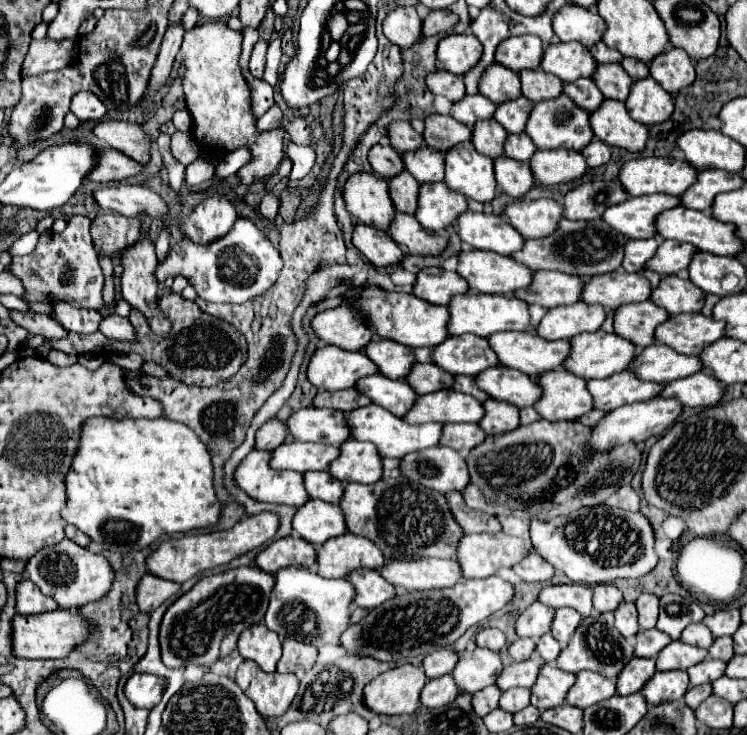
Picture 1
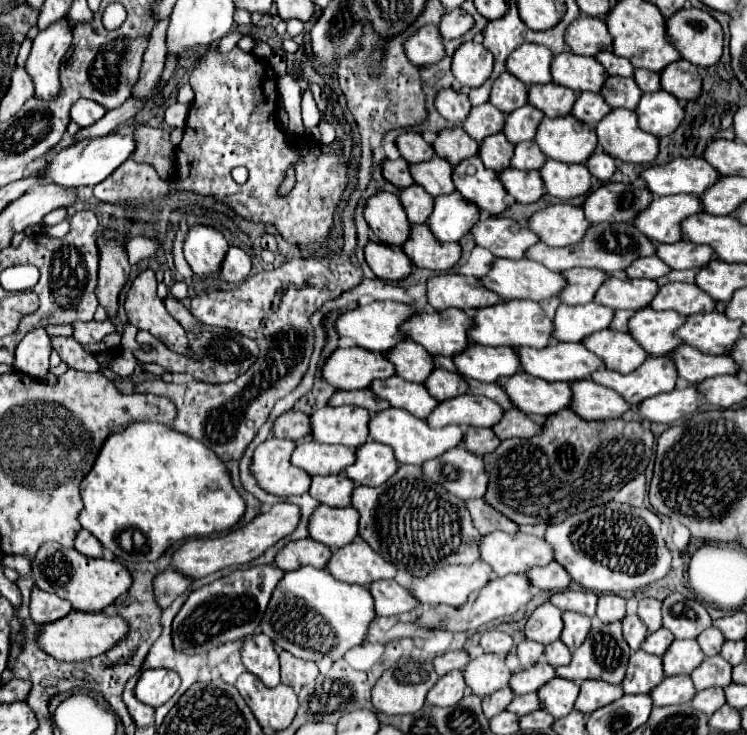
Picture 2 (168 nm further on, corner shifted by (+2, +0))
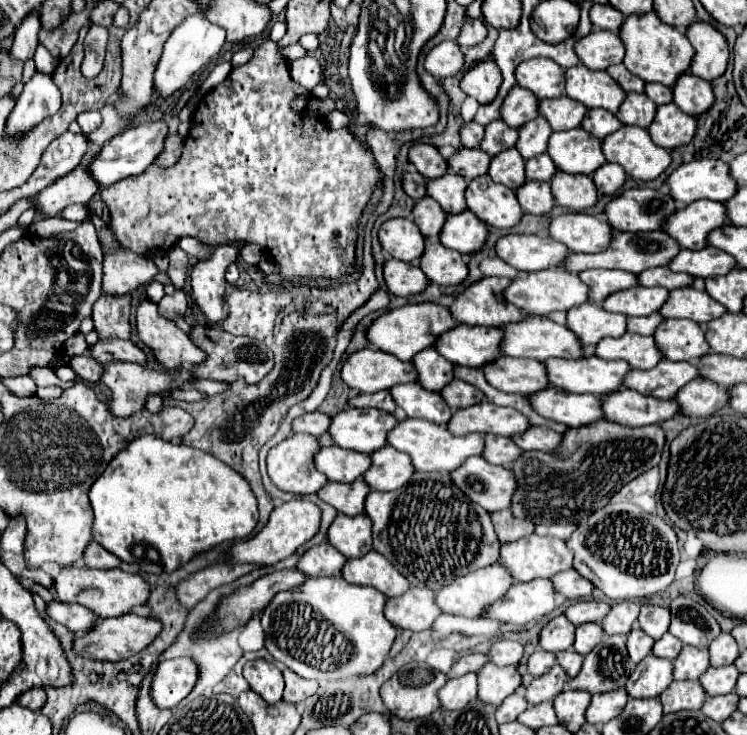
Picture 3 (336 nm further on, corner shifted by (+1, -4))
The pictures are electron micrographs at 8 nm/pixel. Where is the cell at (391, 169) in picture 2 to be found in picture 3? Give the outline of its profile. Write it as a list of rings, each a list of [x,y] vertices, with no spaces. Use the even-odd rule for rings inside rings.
[[[404,172],[402,188],[410,198],[418,200],[418,198],[426,196],[426,178],[422,178],[422,174],[418,174],[418,172]]]

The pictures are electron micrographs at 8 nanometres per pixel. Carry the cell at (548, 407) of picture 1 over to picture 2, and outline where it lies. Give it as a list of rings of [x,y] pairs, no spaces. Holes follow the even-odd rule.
[[[581,380],[571,388],[573,388],[573,412],[585,420],[621,418],[625,412],[639,408],[639,404],[629,404],[621,394],[593,380]]]

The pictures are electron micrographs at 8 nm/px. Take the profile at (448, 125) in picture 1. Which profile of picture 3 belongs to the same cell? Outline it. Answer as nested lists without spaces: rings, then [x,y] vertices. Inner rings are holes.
[[[460,148],[448,158],[448,168],[464,176],[468,182],[478,176],[484,176],[488,172],[488,164],[490,156],[480,148]]]

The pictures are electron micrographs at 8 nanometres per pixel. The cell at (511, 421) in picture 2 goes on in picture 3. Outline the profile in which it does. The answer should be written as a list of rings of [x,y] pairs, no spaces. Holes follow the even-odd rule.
[[[530,426],[526,432],[522,432],[522,436],[512,436],[512,440],[522,450],[550,452],[560,444],[562,434],[558,434],[546,426]]]

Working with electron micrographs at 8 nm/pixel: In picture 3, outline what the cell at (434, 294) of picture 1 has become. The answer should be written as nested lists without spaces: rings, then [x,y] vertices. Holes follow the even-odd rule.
[[[482,278],[460,294],[448,306],[450,314],[458,324],[472,326],[504,326],[508,322],[518,322],[522,312],[504,300],[502,290],[510,284],[510,278]]]

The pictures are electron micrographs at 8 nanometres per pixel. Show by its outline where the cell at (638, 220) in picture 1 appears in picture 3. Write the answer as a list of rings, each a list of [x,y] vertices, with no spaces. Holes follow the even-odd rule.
[[[696,200],[686,208],[680,208],[662,224],[662,230],[680,244],[680,248],[700,250],[706,246],[706,236],[714,228],[726,224],[726,208],[724,204],[710,200]]]

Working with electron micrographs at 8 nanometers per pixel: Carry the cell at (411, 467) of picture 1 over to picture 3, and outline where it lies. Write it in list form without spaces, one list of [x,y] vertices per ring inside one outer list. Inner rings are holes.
[[[470,456],[462,468],[450,472],[450,478],[470,500],[488,512],[510,508],[516,484],[514,474],[502,466],[488,464],[482,456]]]

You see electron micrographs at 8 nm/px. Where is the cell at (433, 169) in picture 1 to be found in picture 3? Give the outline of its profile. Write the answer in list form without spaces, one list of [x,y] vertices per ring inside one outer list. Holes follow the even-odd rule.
[[[446,172],[446,176],[440,176],[438,180],[428,180],[426,190],[428,196],[434,198],[444,212],[462,212],[466,208],[464,190],[468,182],[452,172]]]

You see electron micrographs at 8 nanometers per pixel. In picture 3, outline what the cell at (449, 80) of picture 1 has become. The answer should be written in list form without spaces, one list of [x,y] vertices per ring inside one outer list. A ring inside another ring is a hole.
[[[464,122],[462,128],[460,128],[460,138],[462,138],[462,144],[466,148],[476,148],[482,140],[482,134],[484,134],[484,126],[478,124],[478,122]]]

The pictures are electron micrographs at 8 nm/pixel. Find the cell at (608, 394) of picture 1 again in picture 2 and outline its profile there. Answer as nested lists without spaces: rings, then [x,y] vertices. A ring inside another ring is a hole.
[[[649,356],[635,372],[619,374],[611,370],[601,370],[591,376],[597,384],[605,384],[607,388],[617,390],[627,400],[643,402],[645,398],[657,396],[661,392],[671,392],[677,382],[675,362],[667,356],[653,358]]]

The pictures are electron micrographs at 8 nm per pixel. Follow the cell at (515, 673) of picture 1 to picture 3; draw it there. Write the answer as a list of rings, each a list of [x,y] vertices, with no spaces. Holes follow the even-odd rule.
[[[554,664],[554,668],[538,678],[534,678],[528,686],[526,686],[526,700],[528,704],[540,704],[544,700],[552,700],[558,696],[558,692],[564,690],[566,684],[566,672]]]

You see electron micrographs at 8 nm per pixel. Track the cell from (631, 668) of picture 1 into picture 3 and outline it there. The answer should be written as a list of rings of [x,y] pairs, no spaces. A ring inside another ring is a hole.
[[[646,656],[632,670],[626,692],[630,698],[658,698],[672,682],[672,660]]]

